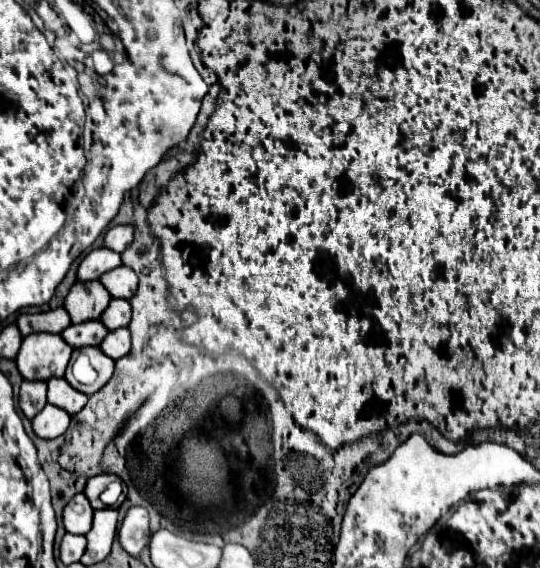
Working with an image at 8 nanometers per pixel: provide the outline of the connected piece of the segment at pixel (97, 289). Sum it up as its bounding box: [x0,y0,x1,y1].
[64,280,110,324]

